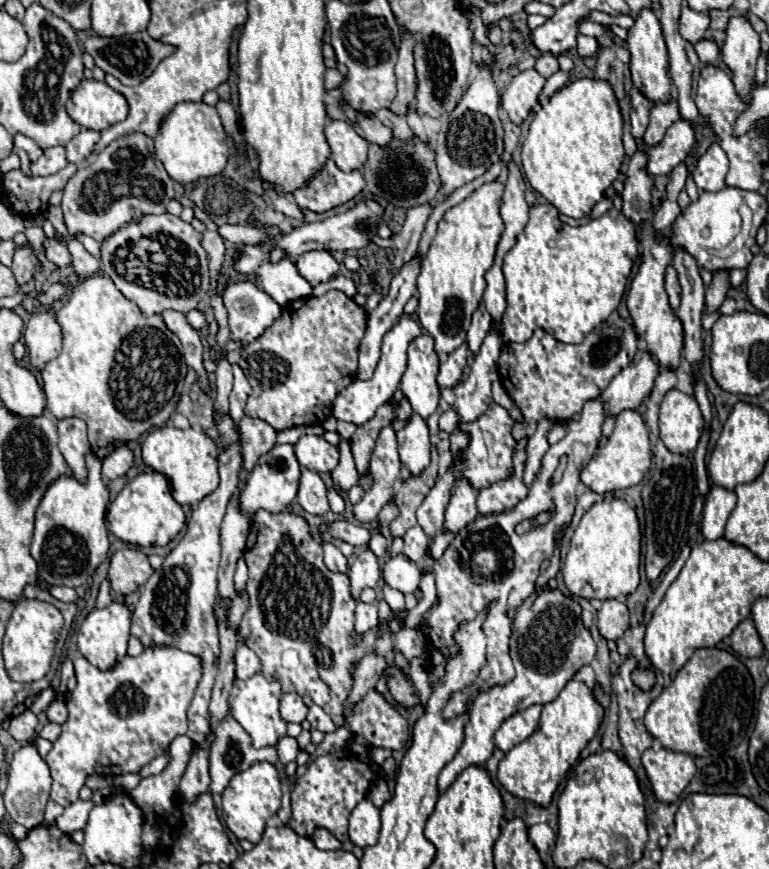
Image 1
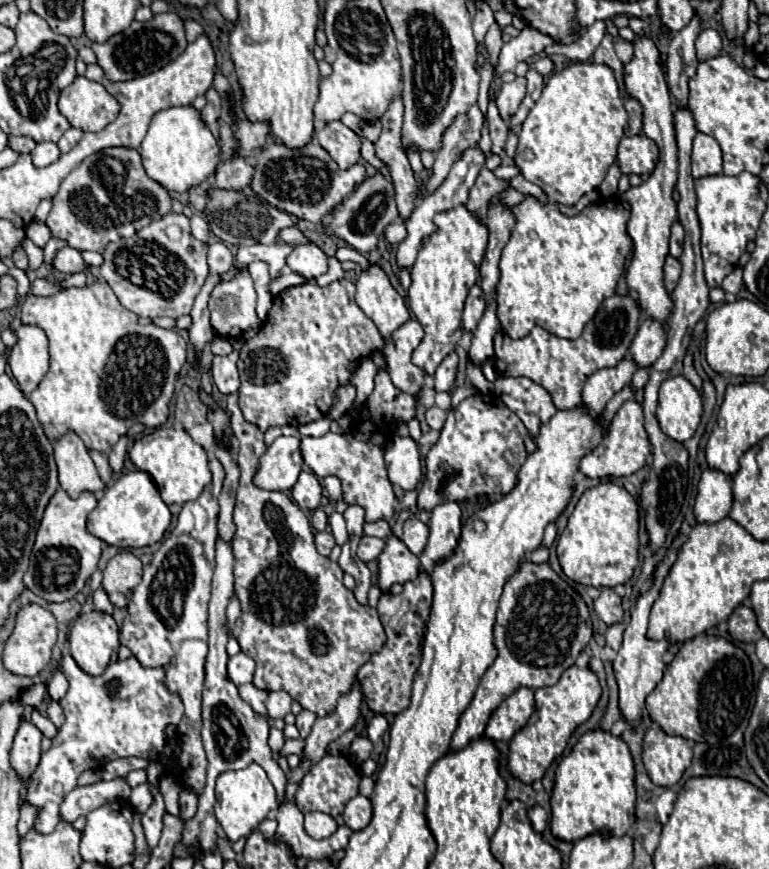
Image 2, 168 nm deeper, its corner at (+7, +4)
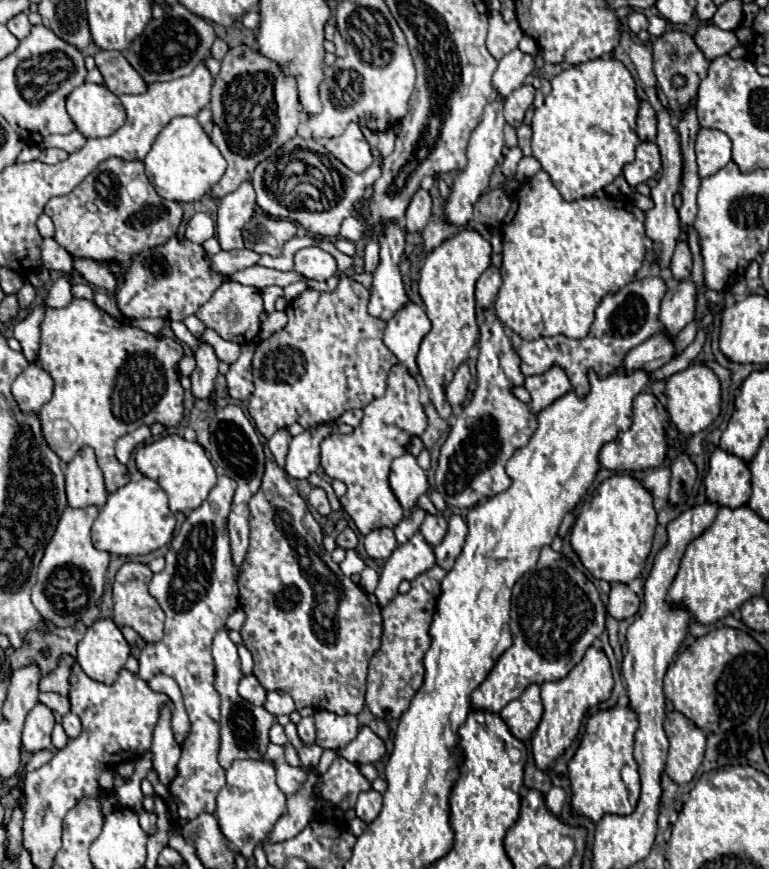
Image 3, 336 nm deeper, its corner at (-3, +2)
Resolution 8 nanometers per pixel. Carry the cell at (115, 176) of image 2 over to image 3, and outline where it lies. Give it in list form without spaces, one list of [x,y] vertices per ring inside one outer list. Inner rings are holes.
[[[120,158],[102,162],[70,194],[50,198],[44,214],[54,222],[54,240],[66,248],[70,256],[120,264],[130,264],[136,254],[168,242],[182,220],[180,204],[156,194],[146,178],[144,164]]]

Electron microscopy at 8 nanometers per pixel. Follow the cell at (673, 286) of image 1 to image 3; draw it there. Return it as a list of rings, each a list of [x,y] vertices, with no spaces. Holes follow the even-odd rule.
[[[678,240],[676,250],[672,254],[672,262],[670,262],[670,270],[672,276],[676,280],[688,280],[690,278],[690,270],[692,270],[692,254],[688,248],[686,240]]]

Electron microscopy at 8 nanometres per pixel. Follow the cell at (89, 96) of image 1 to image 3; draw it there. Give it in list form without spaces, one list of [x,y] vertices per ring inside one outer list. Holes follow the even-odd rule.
[[[84,82],[66,98],[66,110],[76,130],[86,138],[112,136],[126,122],[126,112],[118,96],[106,86]]]

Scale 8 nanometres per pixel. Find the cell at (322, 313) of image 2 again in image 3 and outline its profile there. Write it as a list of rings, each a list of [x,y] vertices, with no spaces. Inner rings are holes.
[[[348,276],[340,278],[340,284],[332,294],[306,290],[300,298],[286,306],[288,324],[280,332],[272,334],[272,338],[258,344],[252,360],[256,388],[250,396],[248,412],[264,438],[272,438],[276,430],[288,428],[294,422],[306,428],[328,420],[338,420],[346,410],[364,408],[374,398],[384,396],[388,370],[398,362],[398,358],[382,342],[386,322],[372,318],[366,310],[368,294],[368,288]]]

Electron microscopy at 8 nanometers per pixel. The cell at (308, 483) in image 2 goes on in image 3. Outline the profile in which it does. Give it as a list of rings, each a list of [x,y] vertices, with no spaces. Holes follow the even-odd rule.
[[[314,488],[310,492],[310,496],[308,496],[308,502],[310,502],[310,506],[314,506],[318,510],[320,516],[330,516],[332,514],[328,498],[326,498],[326,492],[322,488]]]

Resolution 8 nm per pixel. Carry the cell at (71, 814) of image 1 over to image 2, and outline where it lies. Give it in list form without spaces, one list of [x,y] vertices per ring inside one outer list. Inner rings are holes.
[[[124,778],[110,782],[96,782],[84,788],[74,788],[60,804],[60,818],[64,822],[74,822],[76,818],[86,816],[88,812],[96,810],[106,802],[114,802],[118,798],[128,800],[128,796],[130,796],[130,786],[126,784]]]

